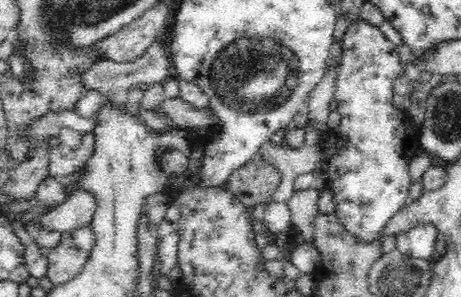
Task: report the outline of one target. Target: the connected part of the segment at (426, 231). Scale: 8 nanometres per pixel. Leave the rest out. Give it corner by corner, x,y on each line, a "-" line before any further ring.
433,224
414,226
405,232
401,232
397,238
397,250
411,258
428,260
433,256
436,241
439,237
439,229

